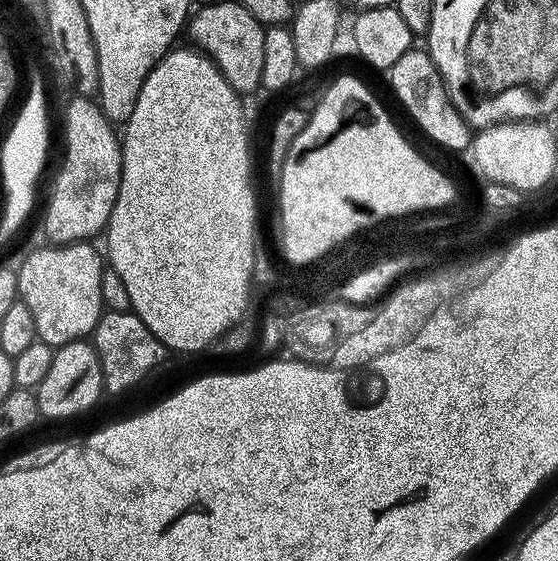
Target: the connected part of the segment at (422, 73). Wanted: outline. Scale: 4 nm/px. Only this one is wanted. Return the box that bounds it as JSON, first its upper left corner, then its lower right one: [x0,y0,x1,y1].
[387,48,471,149]

